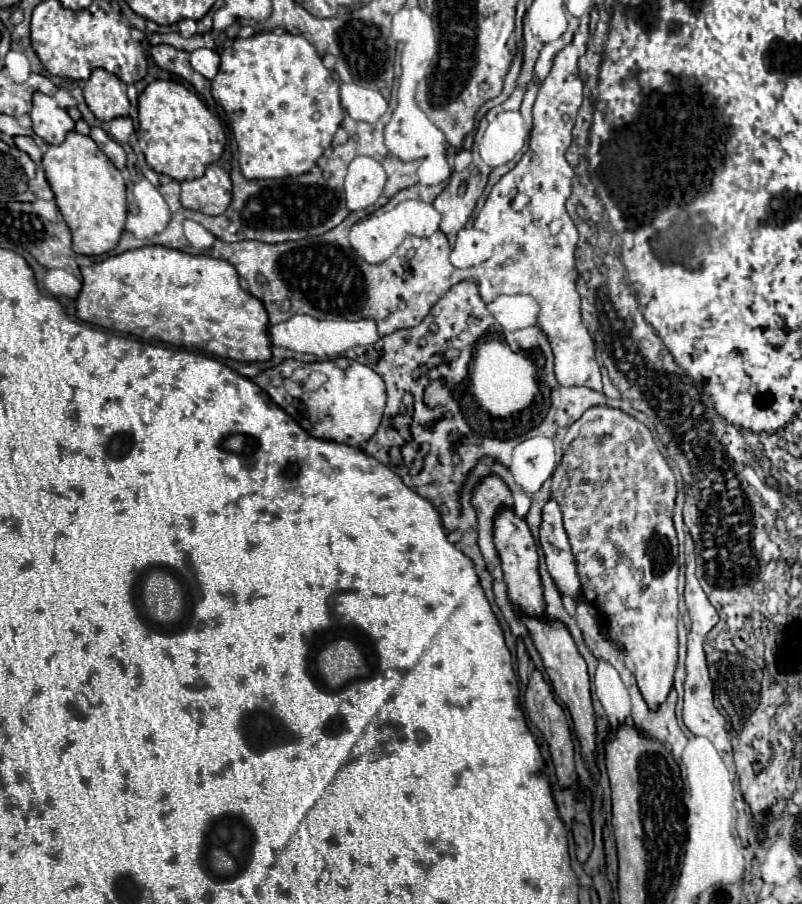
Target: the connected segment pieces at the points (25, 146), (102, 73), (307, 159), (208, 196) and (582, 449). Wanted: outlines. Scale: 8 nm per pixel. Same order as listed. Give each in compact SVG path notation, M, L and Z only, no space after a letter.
M16 136L14 140L16 140L16 146L20 150L24 150L36 164L42 162L42 150L36 146L36 142L32 138L28 138L28 136Z
M104 68L92 72L90 80L84 84L83 95L90 112L102 122L128 116L130 102L126 96L126 84Z
M256 32L250 38L236 38L234 42L230 42L222 50L220 56L222 56L222 64L220 64L220 72L211 81L211 93L215 101L226 110L226 114L228 114L228 118L232 122L232 130L234 130L234 136L236 136L236 142L238 142L238 150L240 150L242 174L246 178L252 178L252 180L288 178L288 176L300 176L300 174L308 172L310 168L314 168L316 160L322 156L322 152L332 144L332 136L334 136L334 132L338 130L338 126L340 126L340 122L344 118L344 110L340 106L340 82L338 82L336 74L322 64L322 56L316 52L314 44L308 42L302 34L294 36L290 32L278 32L278 34L276 32Z
M210 164L202 178L182 182L180 202L188 210L196 210L208 216L226 212L232 200L232 182L226 170L218 164Z
M594 406L594 408L586 410L582 414L582 418L576 420L568 428L568 434L564 438L564 456L562 456L560 466L564 468L564 478L562 478L558 492L554 494L554 500L558 502L562 516L564 516L564 528L568 532L568 538L572 544L572 554L576 558L576 568L580 574L584 598L586 598L586 602L590 602L598 610L598 614L604 622L608 618L608 630L616 636L616 640L624 646L624 650L630 654L630 658L636 664L634 676L636 676L638 688L642 692L642 698L646 700L648 708L658 708L658 704L662 704L662 700L666 700L666 696L672 690L674 672L676 672L676 664L678 664L678 636L676 636L676 620L678 620L678 592L676 592L676 586L678 586L678 540L676 540L676 530L672 526L672 510L674 510L674 500L676 500L674 474L672 474L670 466L666 464L664 456L660 454L650 430L644 424L640 424L638 420L634 420L632 416L624 414L622 410L606 408L606 406Z

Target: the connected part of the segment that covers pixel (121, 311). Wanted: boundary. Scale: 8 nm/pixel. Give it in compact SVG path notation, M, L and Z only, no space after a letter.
M144 246L138 250L130 250L124 252L120 256L110 256L98 264L94 264L92 268L82 268L82 276L84 276L84 286L82 292L76 300L76 316L84 322L102 326L106 330L114 330L114 332L124 332L124 334L132 334L138 336L146 342L166 342L178 348L190 348L190 350L202 350L208 356L222 356L222 358L232 358L238 362L266 362L272 358L272 344L270 344L270 336L266 336L266 328L268 326L268 312L262 304L262 300L258 300L256 296L250 296L250 292L246 292L240 286L240 276L238 272L234 272L234 266L226 260L218 260L206 254L194 256L194 254L186 254L180 250L172 250L172 248L164 248L164 246Z

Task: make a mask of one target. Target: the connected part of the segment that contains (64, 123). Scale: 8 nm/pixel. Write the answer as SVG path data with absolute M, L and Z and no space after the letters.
M36 92L32 98L32 130L50 146L62 144L64 136L74 130L74 120L64 108L56 104L52 96Z

